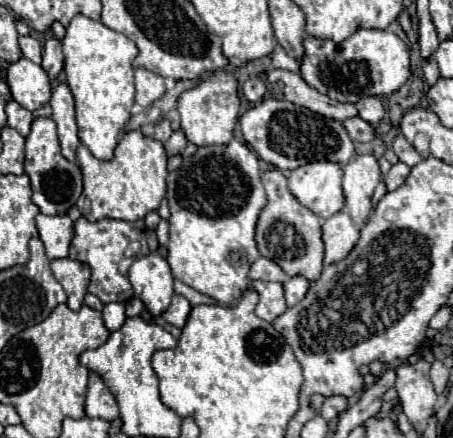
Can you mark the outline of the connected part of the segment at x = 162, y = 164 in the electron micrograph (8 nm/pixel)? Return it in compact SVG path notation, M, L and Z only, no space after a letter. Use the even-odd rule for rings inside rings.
M140 130L126 132L114 150L114 158L104 162L92 156L92 152L82 144L76 150L76 158L82 170L84 190L78 198L78 208L82 216L90 222L102 218L116 220L140 220L148 212L158 210L164 194L166 194L166 150L164 144L146 136Z

